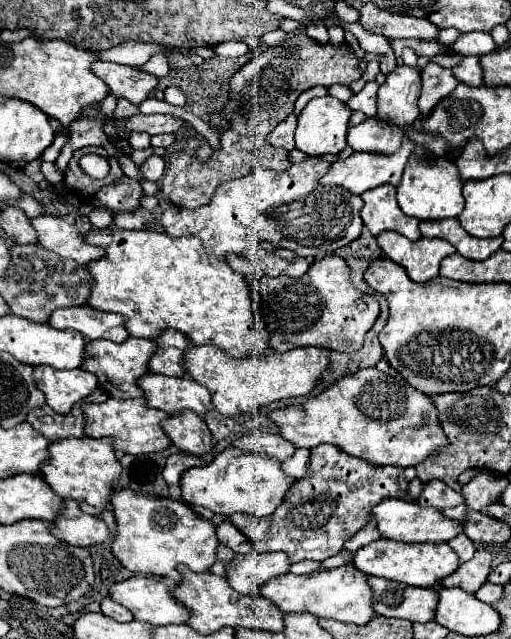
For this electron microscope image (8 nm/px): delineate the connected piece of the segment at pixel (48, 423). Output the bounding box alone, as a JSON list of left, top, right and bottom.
[27,404,85,442]

